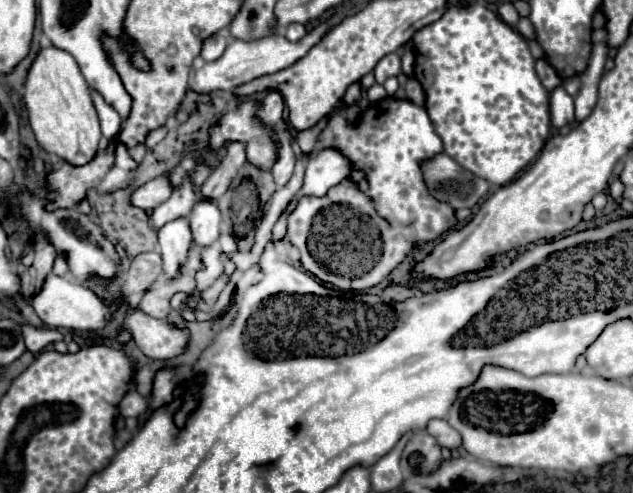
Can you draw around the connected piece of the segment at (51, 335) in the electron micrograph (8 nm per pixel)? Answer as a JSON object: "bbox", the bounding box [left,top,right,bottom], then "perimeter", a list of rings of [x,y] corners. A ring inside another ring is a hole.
{"bbox":[22,324,64,354],"perimeter":[[[22,324],[22,334],[24,334],[28,350],[34,354],[38,354],[46,344],[52,344],[52,342],[58,342],[64,338],[58,330],[52,330],[52,328],[38,330],[38,328],[32,328],[28,324]]]}

